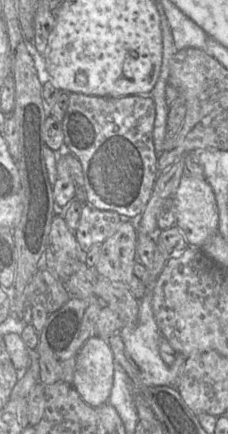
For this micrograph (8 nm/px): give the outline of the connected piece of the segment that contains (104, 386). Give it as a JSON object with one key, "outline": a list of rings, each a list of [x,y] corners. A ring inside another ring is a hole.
{"outline":[[[99,336],[89,338],[76,355],[76,367],[72,386],[91,407],[99,408],[108,402],[115,371],[115,358],[108,341]]]}

